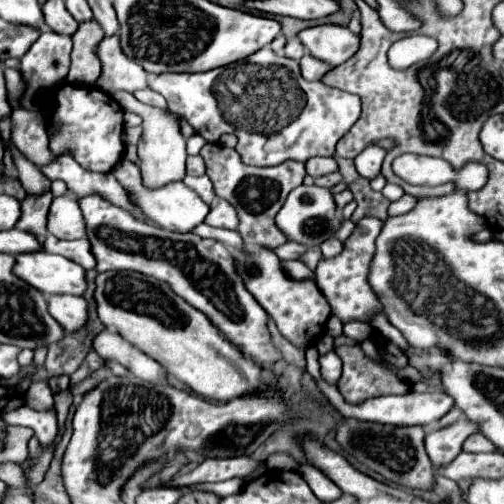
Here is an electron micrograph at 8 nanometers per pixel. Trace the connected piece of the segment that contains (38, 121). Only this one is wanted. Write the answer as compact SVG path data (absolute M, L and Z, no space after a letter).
M15 109L11 113L11 121L13 121L11 139L15 147L37 167L49 165L55 159L55 155L49 149L49 137L43 113Z

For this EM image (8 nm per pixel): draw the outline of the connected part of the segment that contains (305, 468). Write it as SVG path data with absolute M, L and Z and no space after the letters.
M301 465L299 473L309 483L311 491L317 495L317 499L321 499L321 501L335 501L335 499L339 499L343 495L343 491L321 469L317 469L313 465Z

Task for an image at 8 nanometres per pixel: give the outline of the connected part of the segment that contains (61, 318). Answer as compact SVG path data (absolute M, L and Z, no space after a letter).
M49 295L45 297L49 315L65 329L65 331L77 331L81 325L85 325L87 319L87 303L83 297L75 295Z

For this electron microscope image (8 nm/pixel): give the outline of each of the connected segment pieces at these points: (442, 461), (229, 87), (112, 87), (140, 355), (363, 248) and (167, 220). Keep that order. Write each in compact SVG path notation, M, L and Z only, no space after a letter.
M467 417L455 421L449 427L427 433L425 435L425 449L429 447L429 459L431 459L433 467L449 465L463 451L465 439L473 433L479 433L479 423L473 423Z
M263 47L261 51L253 53L251 59L243 59L241 63L205 73L151 75L149 87L167 99L169 111L181 113L183 119L187 119L193 129L207 141L219 141L219 135L223 133L239 135L239 145L235 149L241 153L243 163L253 167L273 167L289 159L307 161L317 155L333 157L337 141L353 127L361 115L361 99L357 95L329 87L321 81L305 81L301 77L299 63L285 55L277 55L271 47Z
M119 33L103 37L95 49L101 61L101 75L93 87L113 95L115 91L137 91L147 87L149 73L131 61L119 45Z
M103 329L99 335L93 337L93 351L99 353L101 359L113 359L127 367L133 375L137 375L143 381L163 381L165 383L165 371L155 361L149 359L143 351L139 351L135 345L127 343L119 333L111 333Z
M363 217L355 225L353 233L345 239L343 251L339 255L335 255L335 257L321 259L317 269L315 269L319 289L327 297L333 315L337 316L342 323L347 323L351 319L361 319L361 321L367 323L369 315L373 311L381 309L381 303L377 301L375 291L367 283L369 263L371 263L371 257L375 253L375 239L381 233L381 225L383 225L383 221L377 219L377 217Z
M121 159L117 163L117 167L113 167L113 175L129 191L131 201L149 217L149 221L163 227L163 229L177 231L177 233L189 233L193 227L203 223L205 215L209 213L209 205L191 187L187 187L183 181L173 181L173 183L167 183L163 187L149 189L149 187L143 185L139 165L135 165L127 159Z

